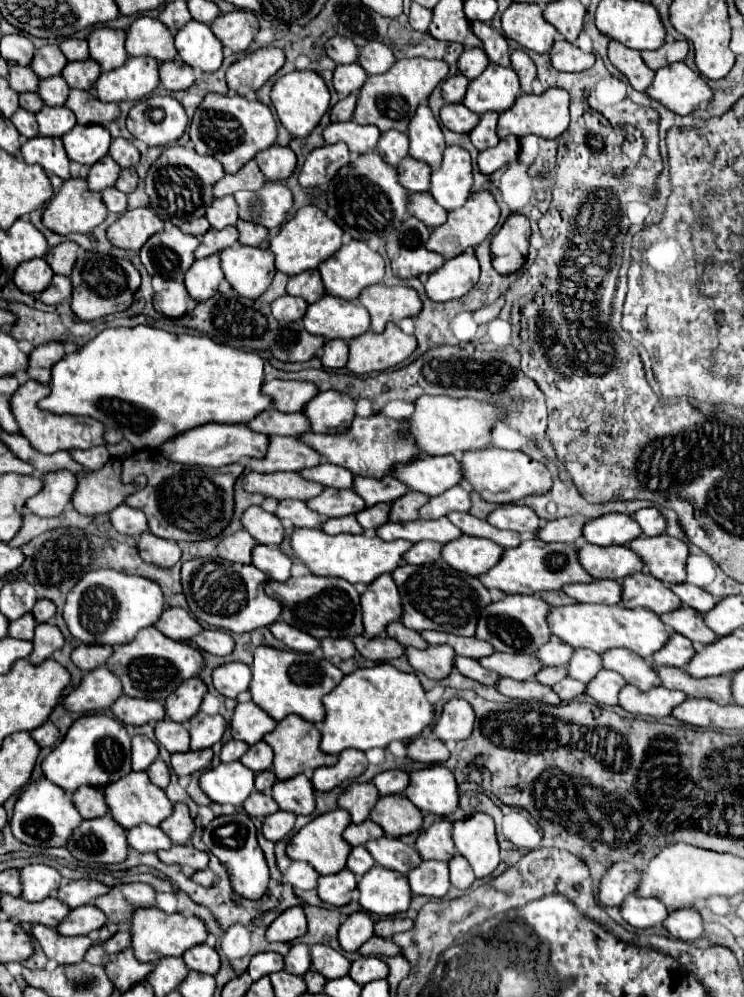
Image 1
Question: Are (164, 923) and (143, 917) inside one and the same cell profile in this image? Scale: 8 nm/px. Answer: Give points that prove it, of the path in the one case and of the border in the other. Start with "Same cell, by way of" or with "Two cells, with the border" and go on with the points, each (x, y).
Same cell, by way of (152, 924)

